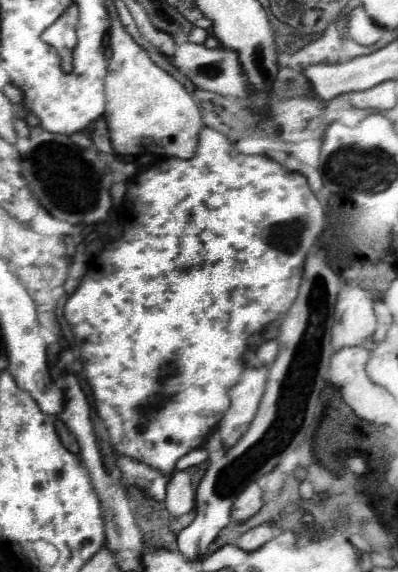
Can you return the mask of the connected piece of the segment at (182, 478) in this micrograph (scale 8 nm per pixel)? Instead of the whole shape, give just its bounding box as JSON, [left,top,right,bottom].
[165,471,195,517]

